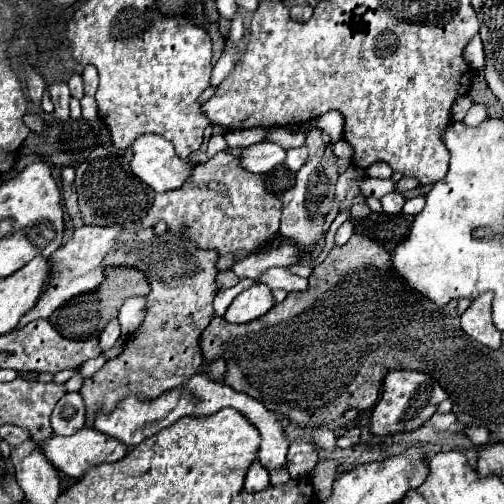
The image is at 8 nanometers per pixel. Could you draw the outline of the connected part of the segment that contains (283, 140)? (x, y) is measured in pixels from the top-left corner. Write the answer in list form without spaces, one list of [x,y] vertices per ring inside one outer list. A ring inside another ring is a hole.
[[[284,127],[272,128],[270,134],[264,141],[274,142],[281,145],[285,150],[301,146],[305,143],[307,132],[298,130],[298,132],[290,132]]]

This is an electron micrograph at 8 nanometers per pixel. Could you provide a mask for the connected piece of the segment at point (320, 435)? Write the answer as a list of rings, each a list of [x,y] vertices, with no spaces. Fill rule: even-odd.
[[[317,428],[317,430],[313,430],[313,440],[315,440],[315,444],[321,450],[327,450],[327,452],[337,450],[337,438],[335,438],[335,434],[329,428]]]

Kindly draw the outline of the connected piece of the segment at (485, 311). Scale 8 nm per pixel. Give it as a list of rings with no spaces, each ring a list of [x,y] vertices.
[[[485,292],[475,298],[471,306],[461,314],[461,328],[473,340],[497,350],[501,346],[501,332],[493,324],[493,292]]]

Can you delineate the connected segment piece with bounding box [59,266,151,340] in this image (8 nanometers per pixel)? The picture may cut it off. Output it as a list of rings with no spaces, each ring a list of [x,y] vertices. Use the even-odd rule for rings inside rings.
[[[111,266],[107,268],[107,278],[105,282],[85,294],[79,294],[71,300],[67,300],[67,320],[63,318],[63,324],[67,322],[67,332],[59,332],[65,338],[75,338],[75,340],[87,340],[95,338],[101,334],[107,322],[117,320],[121,304],[131,298],[131,296],[147,296],[151,290],[147,276],[135,268],[135,266]]]

